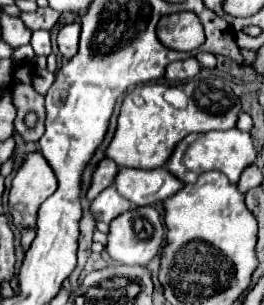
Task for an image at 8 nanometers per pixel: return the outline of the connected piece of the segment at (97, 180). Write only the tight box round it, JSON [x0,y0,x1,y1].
[86,158,120,200]

